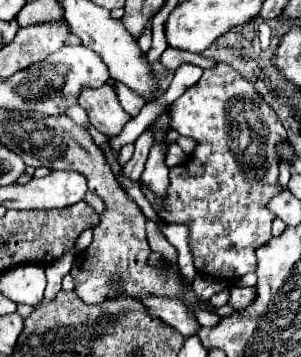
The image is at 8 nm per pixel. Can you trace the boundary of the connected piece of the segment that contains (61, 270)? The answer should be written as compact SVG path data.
M70 247L64 253L64 257L60 257L60 261L54 261L54 265L48 265L46 267L48 287L46 287L46 293L44 293L43 303L50 301L50 297L54 297L62 289L62 277L70 273L72 263L74 263L74 257L76 257L76 247Z

